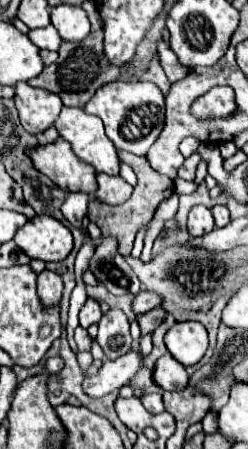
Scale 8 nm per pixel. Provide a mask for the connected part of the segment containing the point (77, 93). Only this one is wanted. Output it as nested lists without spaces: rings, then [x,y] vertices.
[[[90,34],[86,36],[86,40],[82,42],[62,42],[60,46],[60,56],[54,64],[46,66],[42,70],[42,74],[38,74],[36,78],[32,78],[28,84],[34,88],[46,88],[54,94],[58,94],[64,102],[64,106],[78,106],[84,108],[84,104],[94,96],[94,92],[120,78],[120,68],[112,66],[108,62],[108,58],[104,58],[104,44],[102,44],[102,36],[100,34]]]

